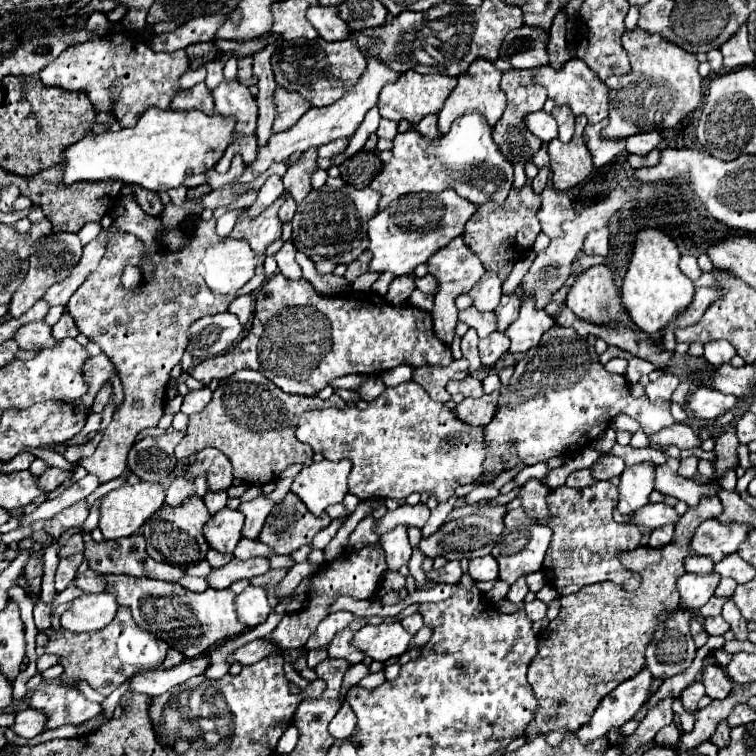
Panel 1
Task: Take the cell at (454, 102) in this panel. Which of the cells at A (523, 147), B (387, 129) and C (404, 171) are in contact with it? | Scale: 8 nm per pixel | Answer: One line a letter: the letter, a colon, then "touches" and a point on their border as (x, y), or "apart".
A: touches (505, 100)
B: apart
C: touches (465, 113)

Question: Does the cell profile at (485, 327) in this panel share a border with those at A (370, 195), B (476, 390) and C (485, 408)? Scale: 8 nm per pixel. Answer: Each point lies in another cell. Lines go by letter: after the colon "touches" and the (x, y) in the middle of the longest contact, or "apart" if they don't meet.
A: apart
B: apart
C: apart

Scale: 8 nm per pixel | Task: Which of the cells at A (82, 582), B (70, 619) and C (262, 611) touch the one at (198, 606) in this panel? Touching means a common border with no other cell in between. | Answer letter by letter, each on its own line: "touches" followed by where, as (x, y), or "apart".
A: touches (104, 582)
B: touches (114, 596)
C: touches (237, 615)

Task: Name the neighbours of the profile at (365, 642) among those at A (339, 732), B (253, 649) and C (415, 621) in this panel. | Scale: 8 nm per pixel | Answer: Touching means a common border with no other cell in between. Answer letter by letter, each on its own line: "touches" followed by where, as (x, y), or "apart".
A: apart
B: apart
C: touches (405, 629)

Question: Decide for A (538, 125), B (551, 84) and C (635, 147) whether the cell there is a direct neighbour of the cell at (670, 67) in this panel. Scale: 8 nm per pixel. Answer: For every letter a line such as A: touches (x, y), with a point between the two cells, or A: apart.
A: apart
B: touches (607, 99)
C: touches (643, 132)

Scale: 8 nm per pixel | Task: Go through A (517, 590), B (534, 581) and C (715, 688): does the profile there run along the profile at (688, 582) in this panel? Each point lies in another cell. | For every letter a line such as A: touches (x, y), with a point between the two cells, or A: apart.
A: apart
B: apart
C: apart

